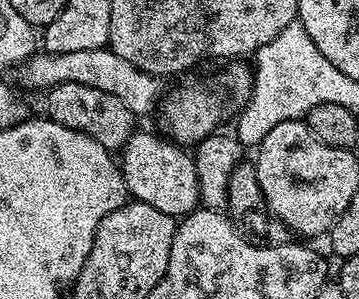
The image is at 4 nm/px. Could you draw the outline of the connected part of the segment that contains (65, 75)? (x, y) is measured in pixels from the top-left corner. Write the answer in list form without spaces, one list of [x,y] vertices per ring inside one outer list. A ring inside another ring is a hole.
[[[109,46],[97,50],[76,50],[70,54],[53,54],[39,50],[19,65],[17,75],[27,88],[46,90],[65,82],[81,82],[81,86],[105,90],[105,94],[113,94],[113,98],[117,98],[124,106],[129,106],[129,110],[139,118],[143,118],[146,112],[151,112],[154,108],[156,111],[165,92],[164,81],[160,77],[145,70],[137,70],[133,62],[125,62],[125,58],[121,58],[121,54],[117,54]]]

